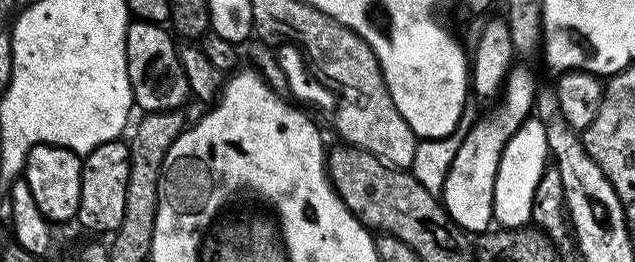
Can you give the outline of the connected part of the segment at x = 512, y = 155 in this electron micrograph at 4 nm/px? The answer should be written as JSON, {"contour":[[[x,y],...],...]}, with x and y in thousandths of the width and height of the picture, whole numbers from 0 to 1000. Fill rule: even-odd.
{"contour":[[[846,443],[828,450],[797,542],[787,626],[783,630],[781,698],[776,721],[776,817],[778,847],[789,874],[809,874],[836,851],[844,710],[865,611],[860,481]]]}

